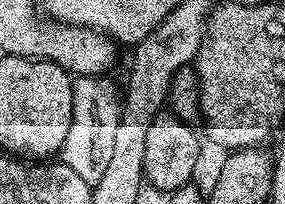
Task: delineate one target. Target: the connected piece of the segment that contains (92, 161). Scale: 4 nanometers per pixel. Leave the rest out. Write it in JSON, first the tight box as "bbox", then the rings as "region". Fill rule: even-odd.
{"bbox":[59,77,121,185],"region":[[[77,77],[73,79],[73,128],[67,133],[67,141],[59,152],[60,162],[66,163],[71,169],[83,177],[91,185],[97,184],[99,177],[103,177],[103,171],[107,169],[107,161],[111,161],[111,153],[115,146],[115,125],[121,120],[121,108],[118,100],[113,100],[113,95],[101,84],[97,77]]]}

